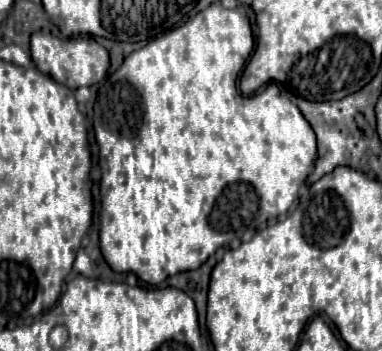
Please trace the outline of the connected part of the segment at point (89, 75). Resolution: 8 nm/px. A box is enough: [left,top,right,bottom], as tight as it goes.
[30,32,110,90]

